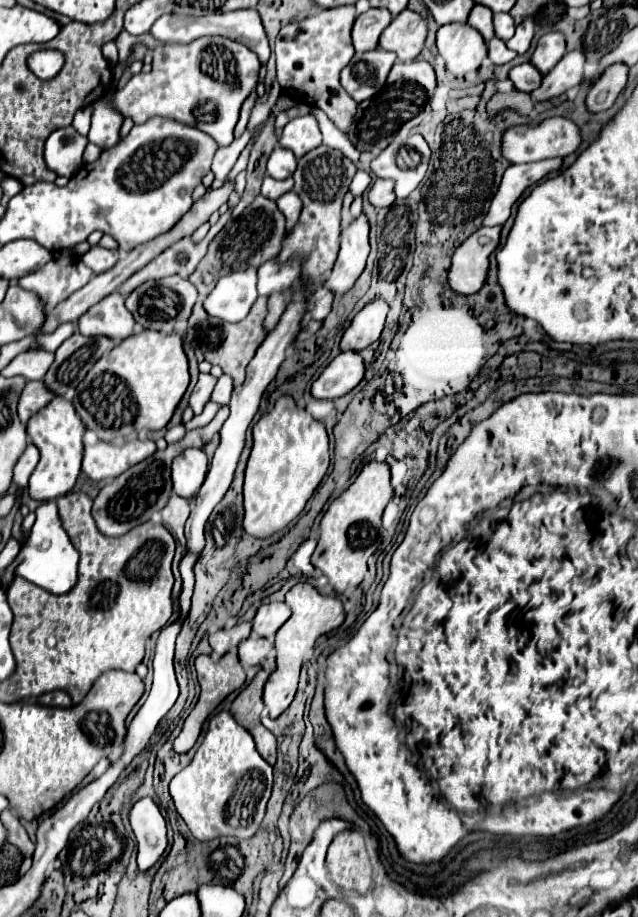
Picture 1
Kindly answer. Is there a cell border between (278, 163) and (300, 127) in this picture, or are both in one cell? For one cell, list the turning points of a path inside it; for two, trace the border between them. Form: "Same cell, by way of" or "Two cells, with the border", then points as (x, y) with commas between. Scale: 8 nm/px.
Two cells, with the border (278, 144), (281, 145), (281, 148), (289, 149), (290, 151), (292, 151), (292, 153), (294, 153), (294, 157), (296, 157), (297, 160)

